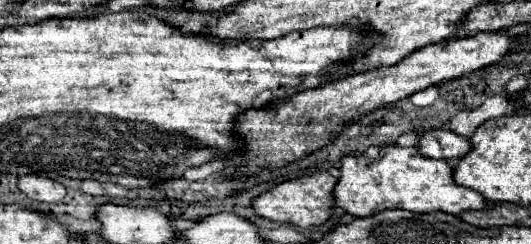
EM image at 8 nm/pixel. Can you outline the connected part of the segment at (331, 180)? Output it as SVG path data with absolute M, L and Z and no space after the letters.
M315 172L311 176L303 176L297 180L287 180L283 184L277 184L275 188L267 190L259 198L253 200L253 208L259 216L275 220L275 222L287 222L301 228L321 226L327 222L333 214L335 202L333 202L333 188L337 184L337 178L329 172Z

